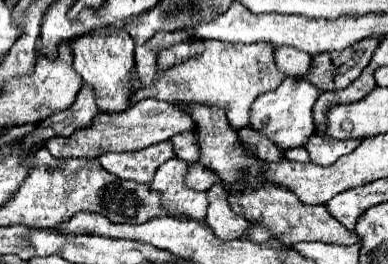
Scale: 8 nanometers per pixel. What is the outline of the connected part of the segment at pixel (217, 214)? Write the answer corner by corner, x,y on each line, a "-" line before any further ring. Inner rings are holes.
214,186
208,192
208,202
210,202
210,206
208,206
206,224
216,232
216,236
220,240
224,240
224,242
238,240
250,230
250,222
232,212
222,186

